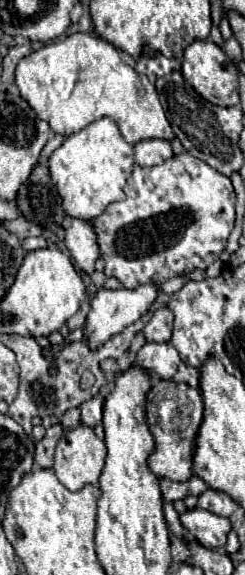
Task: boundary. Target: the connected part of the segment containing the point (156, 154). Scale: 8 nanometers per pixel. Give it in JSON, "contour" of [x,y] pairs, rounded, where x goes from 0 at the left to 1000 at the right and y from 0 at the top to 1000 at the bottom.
{"contour":[[[592,242],[551,249],[559,287],[649,287],[706,273],[698,252],[673,242]]]}

